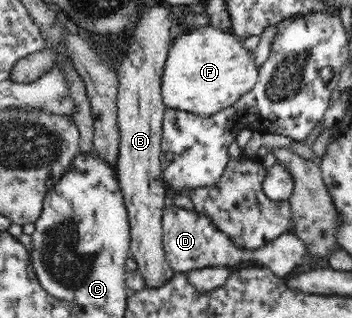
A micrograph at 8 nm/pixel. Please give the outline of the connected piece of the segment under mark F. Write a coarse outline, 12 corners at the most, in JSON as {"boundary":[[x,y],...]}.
{"boundary":[[213,26],[176,36],[167,108],[212,116],[257,83],[254,53]]}

